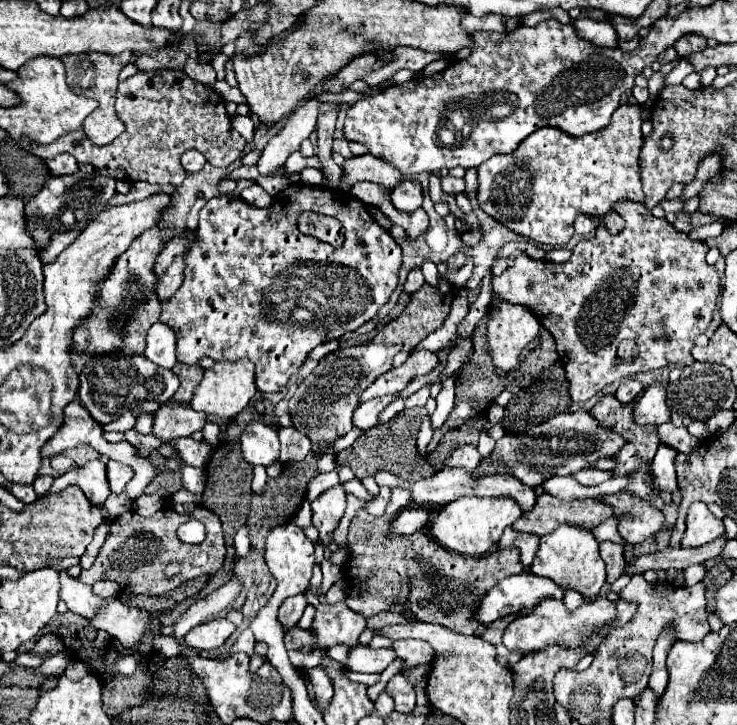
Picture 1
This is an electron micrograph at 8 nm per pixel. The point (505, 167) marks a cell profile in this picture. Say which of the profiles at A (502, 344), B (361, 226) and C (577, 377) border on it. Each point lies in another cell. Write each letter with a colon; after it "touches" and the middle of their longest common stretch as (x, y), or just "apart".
A: apart
B: apart
C: touches (626, 200)

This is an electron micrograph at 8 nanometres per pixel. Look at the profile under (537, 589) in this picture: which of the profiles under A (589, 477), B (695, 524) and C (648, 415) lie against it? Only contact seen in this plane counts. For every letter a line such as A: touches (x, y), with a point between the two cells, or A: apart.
A: apart
B: apart
C: apart

